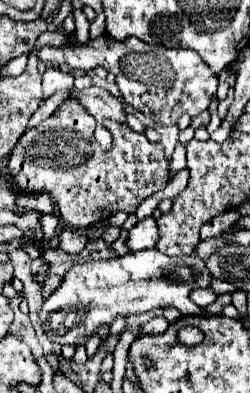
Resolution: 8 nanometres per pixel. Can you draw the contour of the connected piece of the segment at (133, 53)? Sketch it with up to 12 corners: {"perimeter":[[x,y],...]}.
{"perimeter":[[102,35],[38,61],[102,65],[124,101],[160,123],[208,109],[218,77],[192,49]]}

